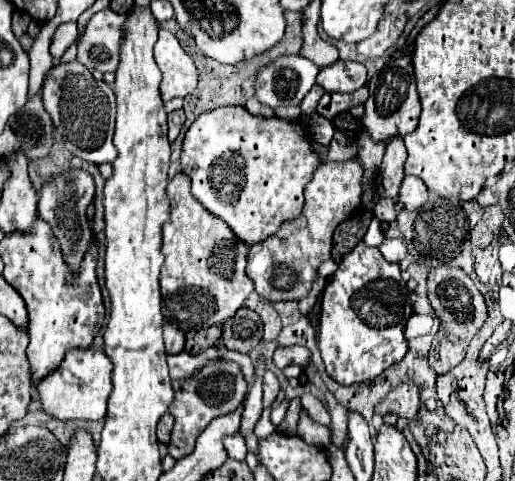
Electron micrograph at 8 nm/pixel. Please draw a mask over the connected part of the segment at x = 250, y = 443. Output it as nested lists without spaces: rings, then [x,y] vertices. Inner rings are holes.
[[[260,358],[260,364],[256,368],[256,382],[250,386],[248,398],[246,398],[246,408],[244,408],[244,420],[242,420],[242,430],[246,438],[246,448],[248,452],[256,452],[258,438],[254,434],[254,426],[262,416],[262,376],[264,376],[264,360]]]

